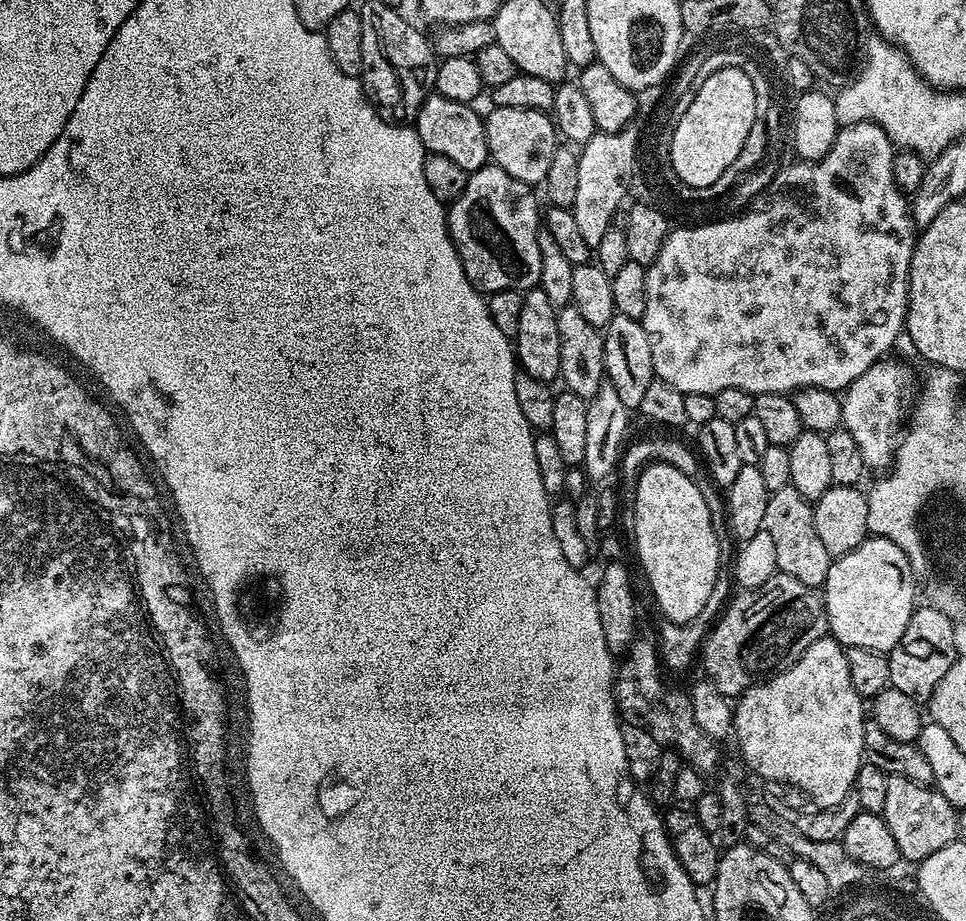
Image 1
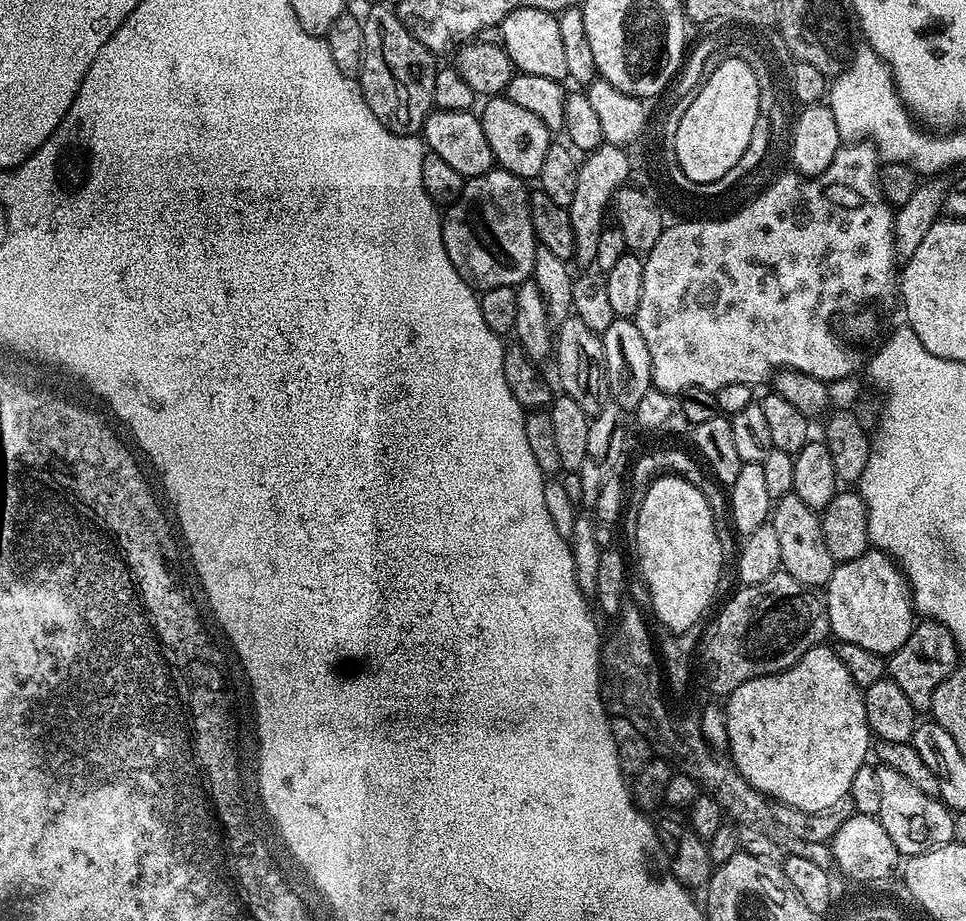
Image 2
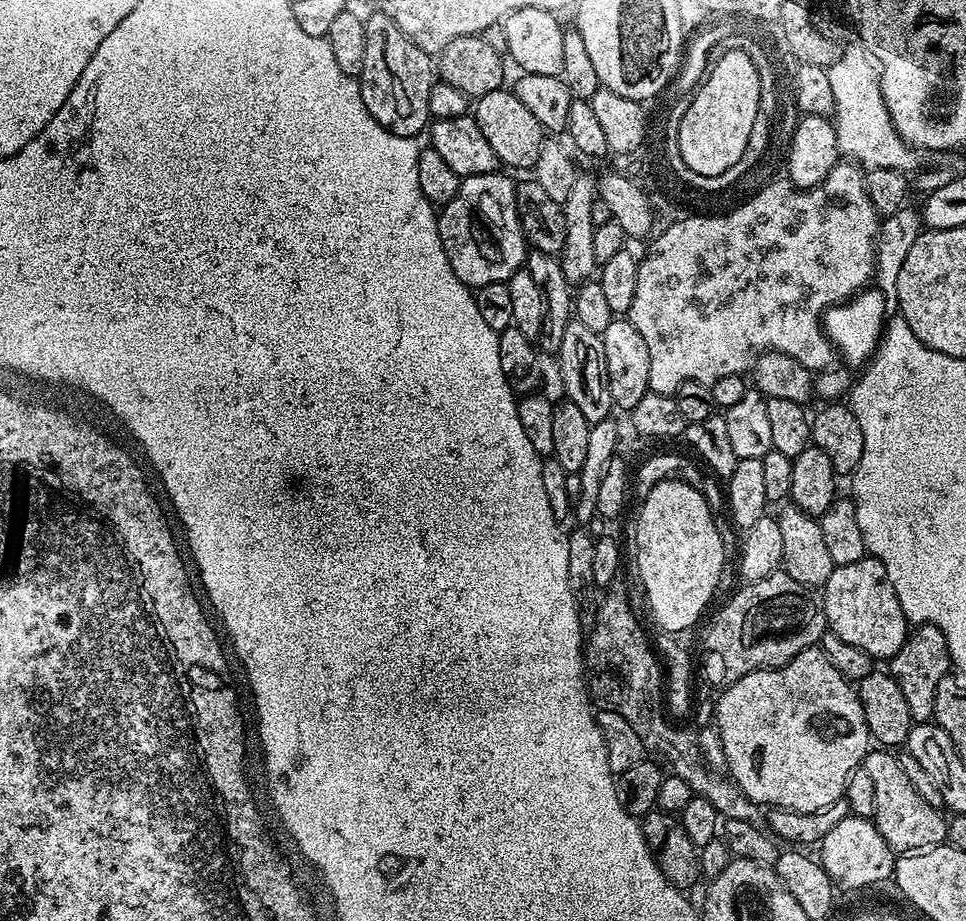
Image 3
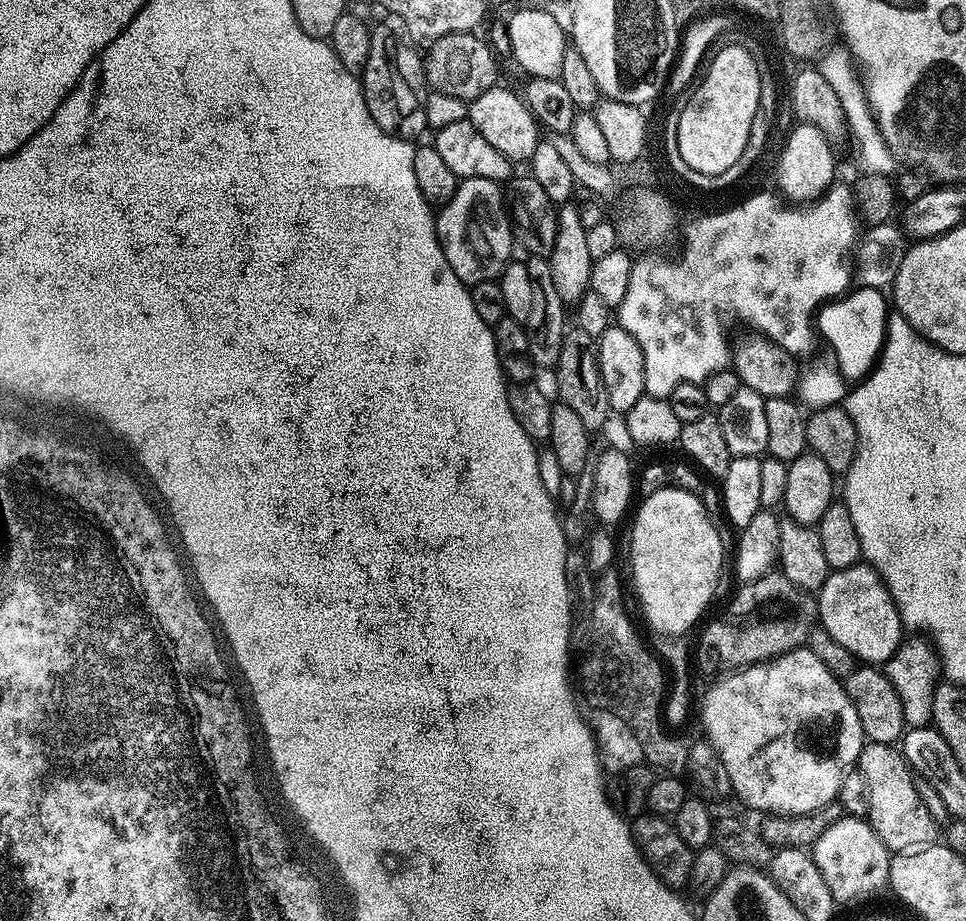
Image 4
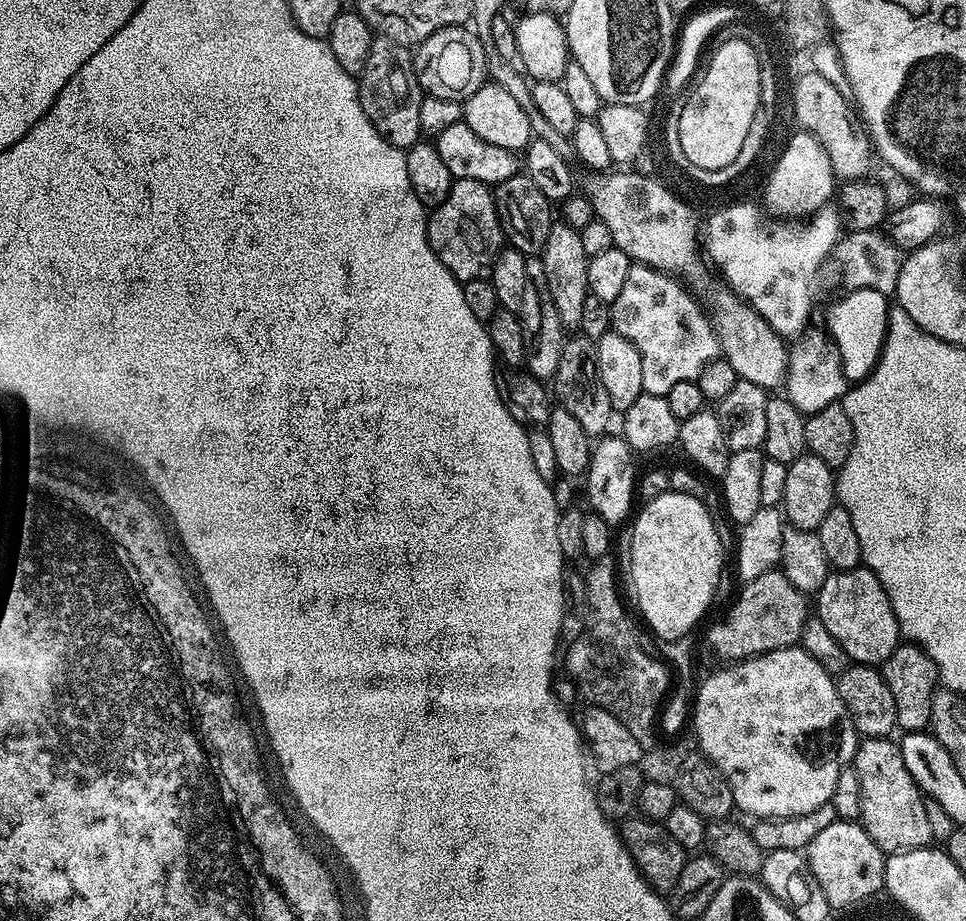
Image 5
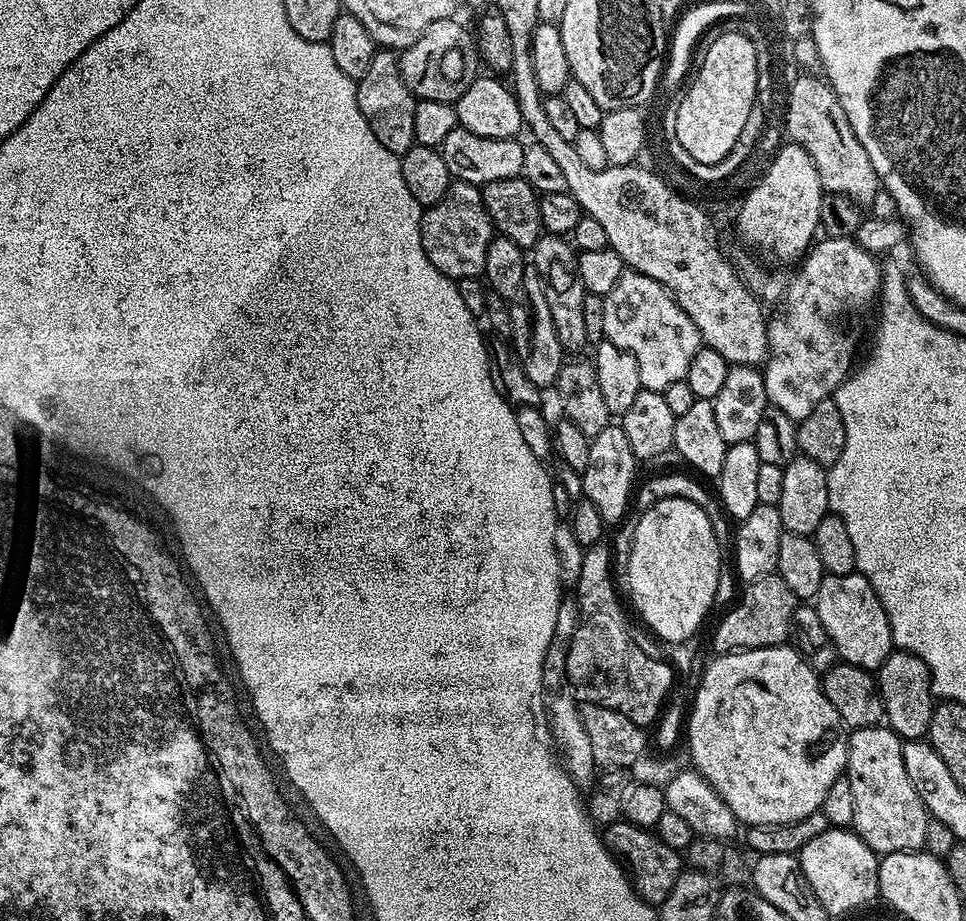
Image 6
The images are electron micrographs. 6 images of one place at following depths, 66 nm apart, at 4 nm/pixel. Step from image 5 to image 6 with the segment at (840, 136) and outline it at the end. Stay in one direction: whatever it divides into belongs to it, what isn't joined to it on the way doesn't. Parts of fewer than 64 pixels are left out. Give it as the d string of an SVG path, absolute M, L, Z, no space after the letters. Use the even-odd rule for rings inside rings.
M800 74L790 90L790 98L794 102L794 123L786 129L787 139L793 144L801 144L806 154L810 154L825 193L845 196L861 206L872 204L876 195L882 192L878 174L874 166L870 166L870 158L866 158L862 142L858 142L854 130L850 130L842 102L838 102L827 79L817 76Z

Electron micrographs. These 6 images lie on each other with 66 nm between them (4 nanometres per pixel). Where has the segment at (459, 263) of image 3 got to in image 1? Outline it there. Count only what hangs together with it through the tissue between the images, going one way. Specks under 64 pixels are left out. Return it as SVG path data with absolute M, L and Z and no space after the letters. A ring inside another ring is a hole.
M489 162L469 175L465 190L447 211L448 232L459 260L463 262L463 272L482 294L508 289L524 292L540 283L542 254L538 254L538 246L542 243L542 208L536 205L536 196L532 192L535 192L533 185L510 178L506 170Z

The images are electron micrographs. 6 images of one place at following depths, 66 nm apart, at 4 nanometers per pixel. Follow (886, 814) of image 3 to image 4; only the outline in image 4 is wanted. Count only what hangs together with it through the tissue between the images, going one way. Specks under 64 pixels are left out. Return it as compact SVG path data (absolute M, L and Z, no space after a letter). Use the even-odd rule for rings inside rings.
M865 743L860 752L858 767L866 778L868 795L868 825L882 838L889 853L903 854L909 850L931 846L937 843L938 829L930 810L918 798L916 780L908 760L899 747L891 744Z

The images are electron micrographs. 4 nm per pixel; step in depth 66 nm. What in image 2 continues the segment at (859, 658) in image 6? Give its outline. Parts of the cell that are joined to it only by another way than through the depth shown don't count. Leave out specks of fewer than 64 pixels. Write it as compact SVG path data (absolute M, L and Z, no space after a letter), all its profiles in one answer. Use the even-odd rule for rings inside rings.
M879 550L863 552L858 558L837 563L830 582L826 585L826 607L828 610L828 626L831 635L837 641L854 642L854 646L862 646L865 650L874 650L885 658L897 652L906 642L914 627L914 609L910 599L903 572L896 567L895 560Z

